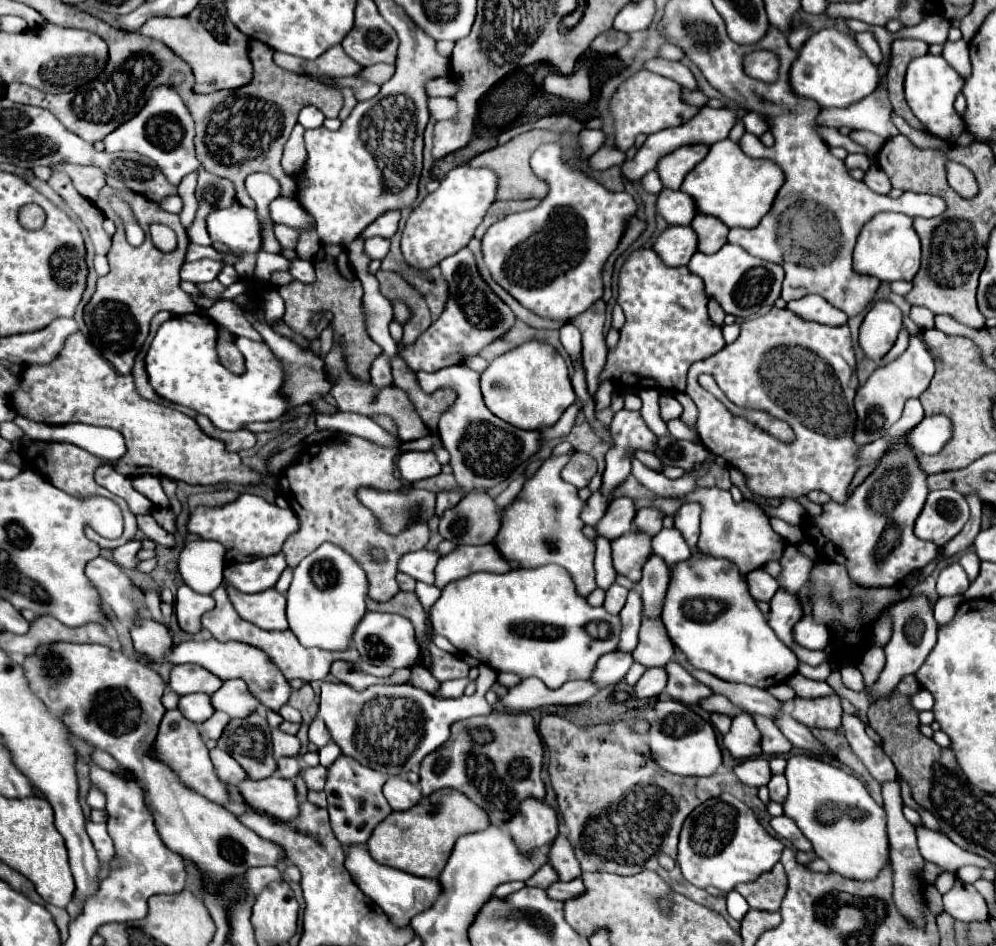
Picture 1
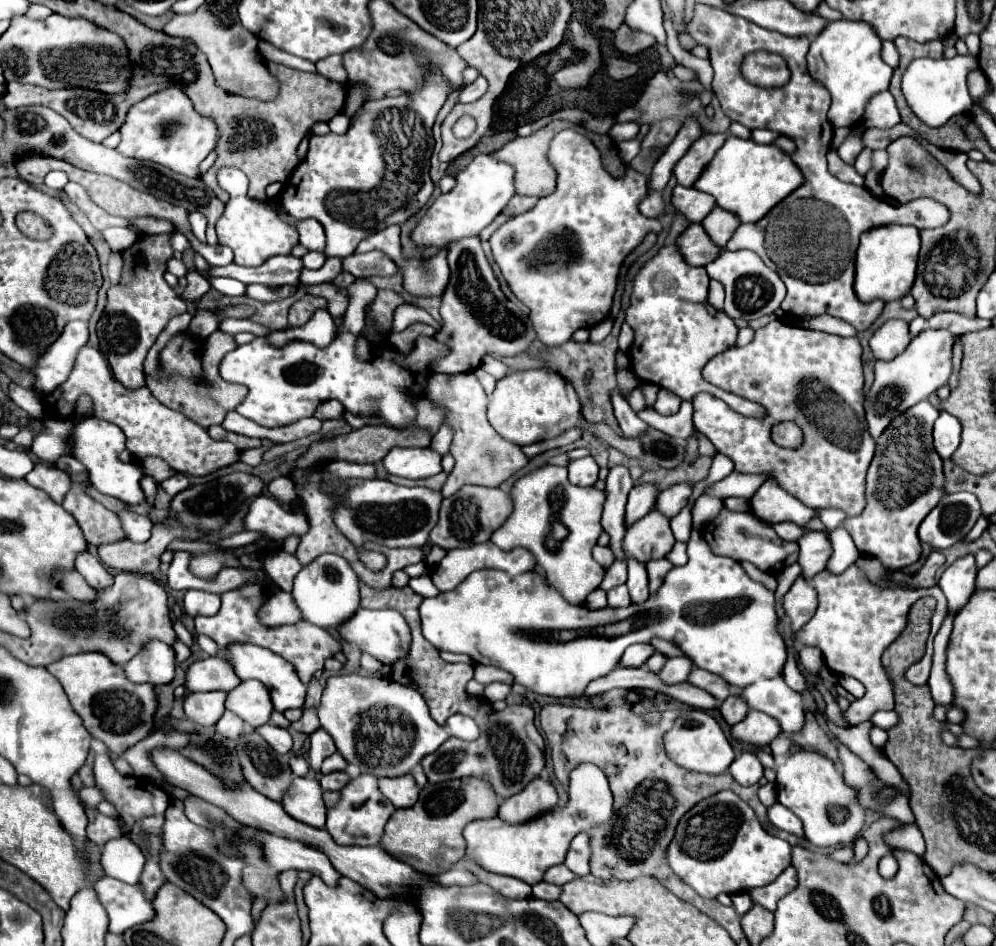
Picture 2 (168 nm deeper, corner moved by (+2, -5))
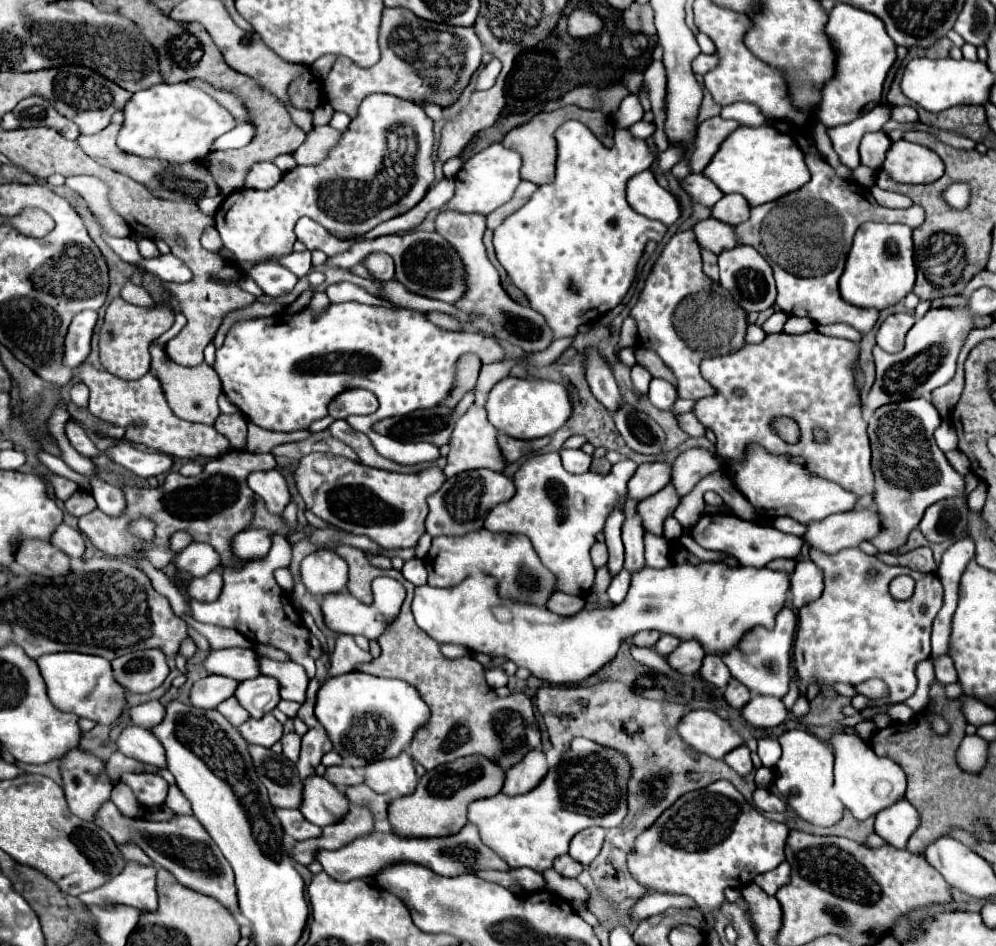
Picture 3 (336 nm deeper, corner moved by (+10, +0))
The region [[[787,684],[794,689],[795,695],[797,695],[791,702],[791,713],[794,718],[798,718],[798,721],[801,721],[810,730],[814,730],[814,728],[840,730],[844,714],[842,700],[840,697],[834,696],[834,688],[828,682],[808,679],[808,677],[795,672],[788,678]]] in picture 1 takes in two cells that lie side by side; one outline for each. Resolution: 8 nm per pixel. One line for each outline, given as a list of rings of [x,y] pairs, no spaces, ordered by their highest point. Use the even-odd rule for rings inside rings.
[[[795,672],[788,678],[787,684],[791,686],[800,698],[834,697],[834,688],[828,682],[815,681]]]
[[[840,697],[800,698],[791,702],[791,713],[810,730],[814,728],[840,730],[843,719],[842,700]]]

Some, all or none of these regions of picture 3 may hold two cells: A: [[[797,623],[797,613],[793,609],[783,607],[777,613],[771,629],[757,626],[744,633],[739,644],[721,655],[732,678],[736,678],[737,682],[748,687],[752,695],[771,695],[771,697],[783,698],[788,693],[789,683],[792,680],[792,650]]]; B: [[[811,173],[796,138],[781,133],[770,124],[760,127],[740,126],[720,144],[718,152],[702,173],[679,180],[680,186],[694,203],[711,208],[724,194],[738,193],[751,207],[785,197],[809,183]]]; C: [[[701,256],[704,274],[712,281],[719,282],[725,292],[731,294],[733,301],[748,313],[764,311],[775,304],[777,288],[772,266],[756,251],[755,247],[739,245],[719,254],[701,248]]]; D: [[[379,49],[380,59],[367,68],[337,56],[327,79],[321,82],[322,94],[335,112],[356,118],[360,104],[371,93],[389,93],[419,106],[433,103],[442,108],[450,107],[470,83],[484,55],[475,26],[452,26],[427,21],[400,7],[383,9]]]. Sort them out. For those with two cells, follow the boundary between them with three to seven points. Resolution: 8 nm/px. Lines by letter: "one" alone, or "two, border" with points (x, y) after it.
A: one
B: two, border (703, 171), (713, 182), (724, 193)
C: two, border (719, 254), (716, 260), (719, 281)
D: one

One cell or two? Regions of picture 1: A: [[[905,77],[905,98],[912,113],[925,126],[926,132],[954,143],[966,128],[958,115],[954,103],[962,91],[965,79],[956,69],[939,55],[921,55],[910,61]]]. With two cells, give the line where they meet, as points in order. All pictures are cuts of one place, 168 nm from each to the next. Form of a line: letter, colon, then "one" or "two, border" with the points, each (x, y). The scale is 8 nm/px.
A: one

